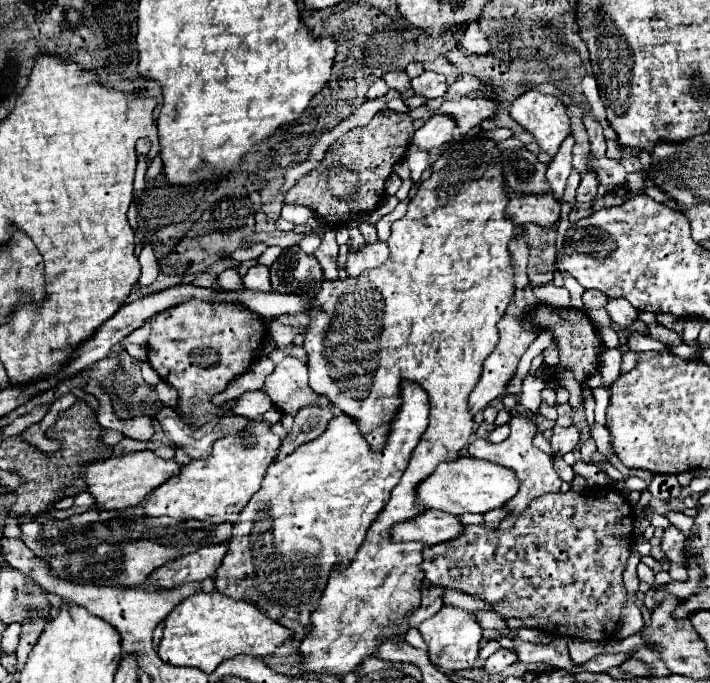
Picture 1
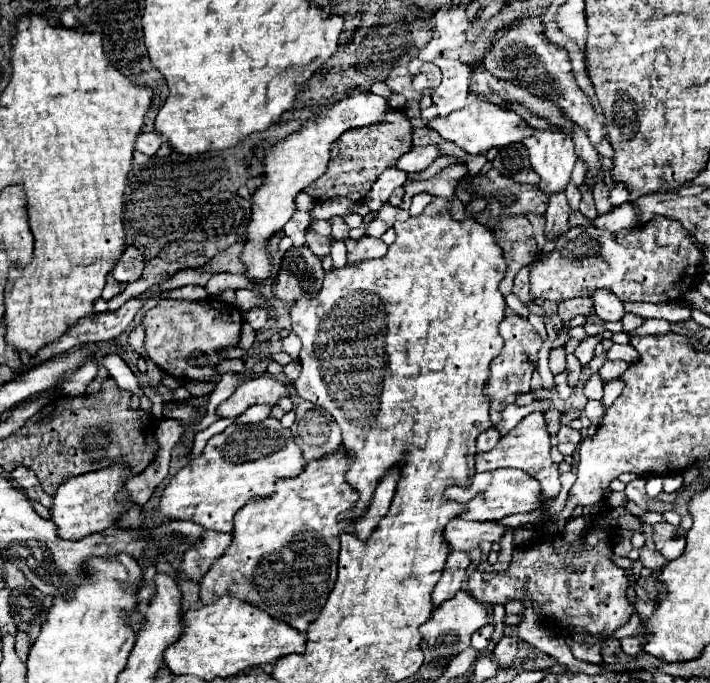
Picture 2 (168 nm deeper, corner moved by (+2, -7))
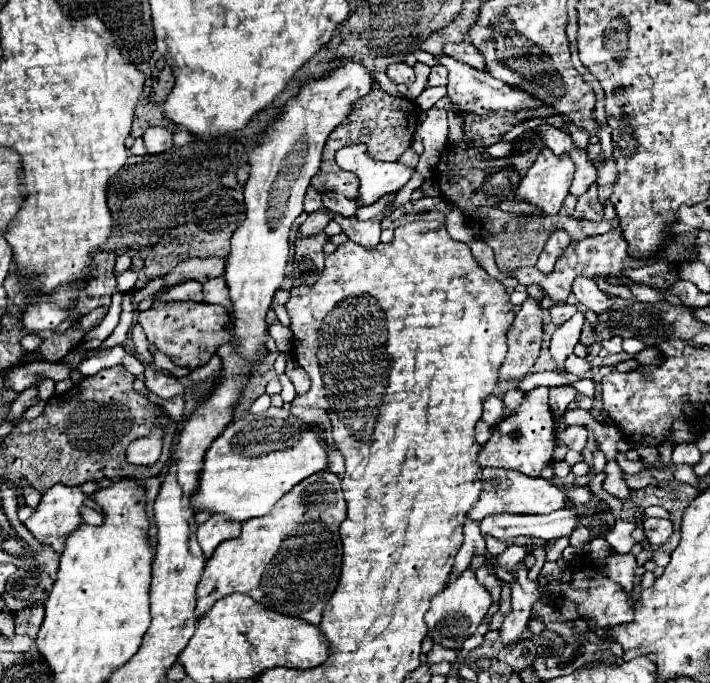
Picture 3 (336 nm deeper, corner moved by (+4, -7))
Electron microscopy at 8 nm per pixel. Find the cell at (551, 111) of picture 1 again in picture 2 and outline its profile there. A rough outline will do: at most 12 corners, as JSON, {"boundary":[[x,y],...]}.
{"boundary":[[534,128],[528,148],[538,188],[564,192],[578,160],[562,132]]}

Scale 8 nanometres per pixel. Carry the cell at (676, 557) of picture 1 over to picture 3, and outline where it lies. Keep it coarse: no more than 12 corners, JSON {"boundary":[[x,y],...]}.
{"boundary":[[646,518],[644,534],[662,546],[672,536],[672,522]]}

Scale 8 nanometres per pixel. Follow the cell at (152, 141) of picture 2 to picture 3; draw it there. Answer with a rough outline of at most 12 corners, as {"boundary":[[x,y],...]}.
{"boundary":[[148,128],[142,136],[150,154],[172,148],[172,130]]}

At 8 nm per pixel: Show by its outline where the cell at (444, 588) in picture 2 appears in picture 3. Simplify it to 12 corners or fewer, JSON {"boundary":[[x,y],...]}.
{"boundary":[[474,520],[464,524],[464,542],[456,554],[452,584],[470,568],[476,554],[486,554],[486,542]]}

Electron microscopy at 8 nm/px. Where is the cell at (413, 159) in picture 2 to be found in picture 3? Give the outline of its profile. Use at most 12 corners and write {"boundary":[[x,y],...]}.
{"boundary":[[362,144],[336,152],[336,164],[360,178],[356,202],[374,204],[414,176],[400,162],[372,160]]}

